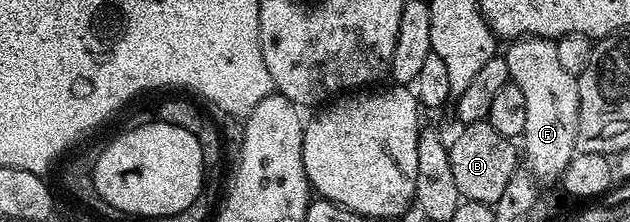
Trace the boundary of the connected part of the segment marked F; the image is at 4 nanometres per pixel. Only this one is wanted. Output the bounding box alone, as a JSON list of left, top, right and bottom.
[505,36,579,183]

